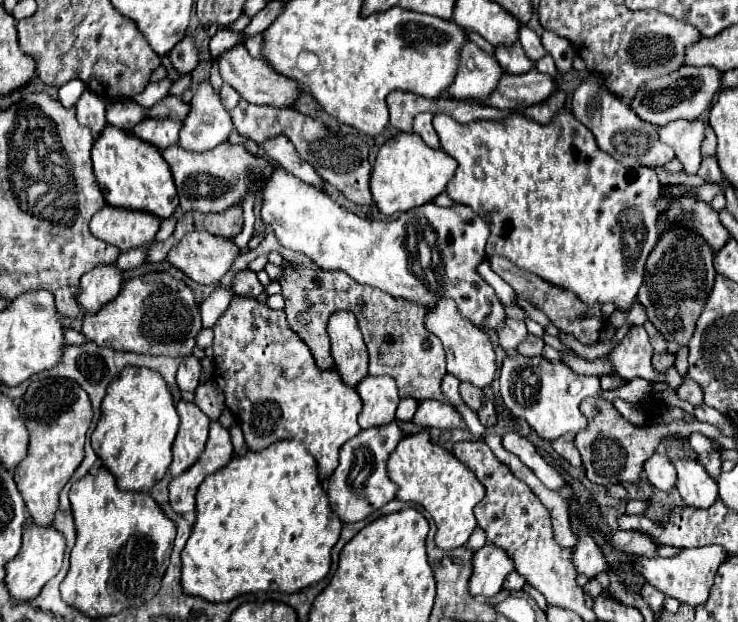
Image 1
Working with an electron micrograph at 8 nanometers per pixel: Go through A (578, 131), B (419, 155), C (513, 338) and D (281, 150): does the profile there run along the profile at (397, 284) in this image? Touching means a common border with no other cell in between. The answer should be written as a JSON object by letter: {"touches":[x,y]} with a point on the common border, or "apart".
{"A":{"touches":[484,221]},"B":{"touches":[412,208]},"C":{"touches":[504,327]},"D":{"touches":[297,176]}}

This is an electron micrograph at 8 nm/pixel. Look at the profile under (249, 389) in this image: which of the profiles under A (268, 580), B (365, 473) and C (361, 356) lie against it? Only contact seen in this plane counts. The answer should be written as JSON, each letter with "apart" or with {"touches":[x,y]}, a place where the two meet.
{"A":{"touches":[304,448]},"B":{"touches":[338,454]},"C":{"touches":[342,379]}}

